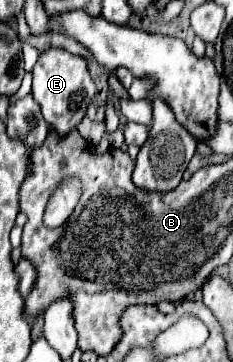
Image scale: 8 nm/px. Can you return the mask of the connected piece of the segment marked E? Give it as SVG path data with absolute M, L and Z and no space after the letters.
M49 48L41 52L33 68L33 98L41 106L45 122L59 136L65 136L77 128L87 112L87 106L93 102L95 92L97 86L87 70L87 60L83 56L75 56L63 48Z

